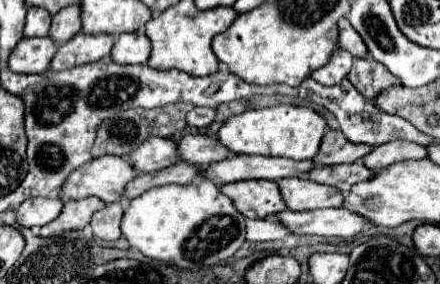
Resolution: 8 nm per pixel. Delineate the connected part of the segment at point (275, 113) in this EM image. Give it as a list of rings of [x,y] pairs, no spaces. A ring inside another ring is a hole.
[[[280,104],[274,108],[248,110],[232,116],[218,130],[216,140],[234,154],[260,154],[260,156],[284,156],[292,160],[310,160],[318,154],[320,140],[326,130],[326,120],[312,108]]]

